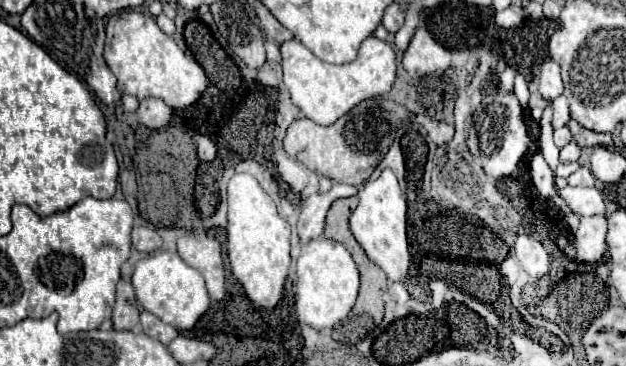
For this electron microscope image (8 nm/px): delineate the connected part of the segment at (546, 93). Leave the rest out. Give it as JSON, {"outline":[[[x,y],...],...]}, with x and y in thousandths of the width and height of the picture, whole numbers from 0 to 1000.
{"outline":[[[874,164],[864,180],[864,230],[861,230],[864,262],[874,268],[890,268],[899,251],[899,224],[896,224],[896,197],[893,175],[887,164]]]}

